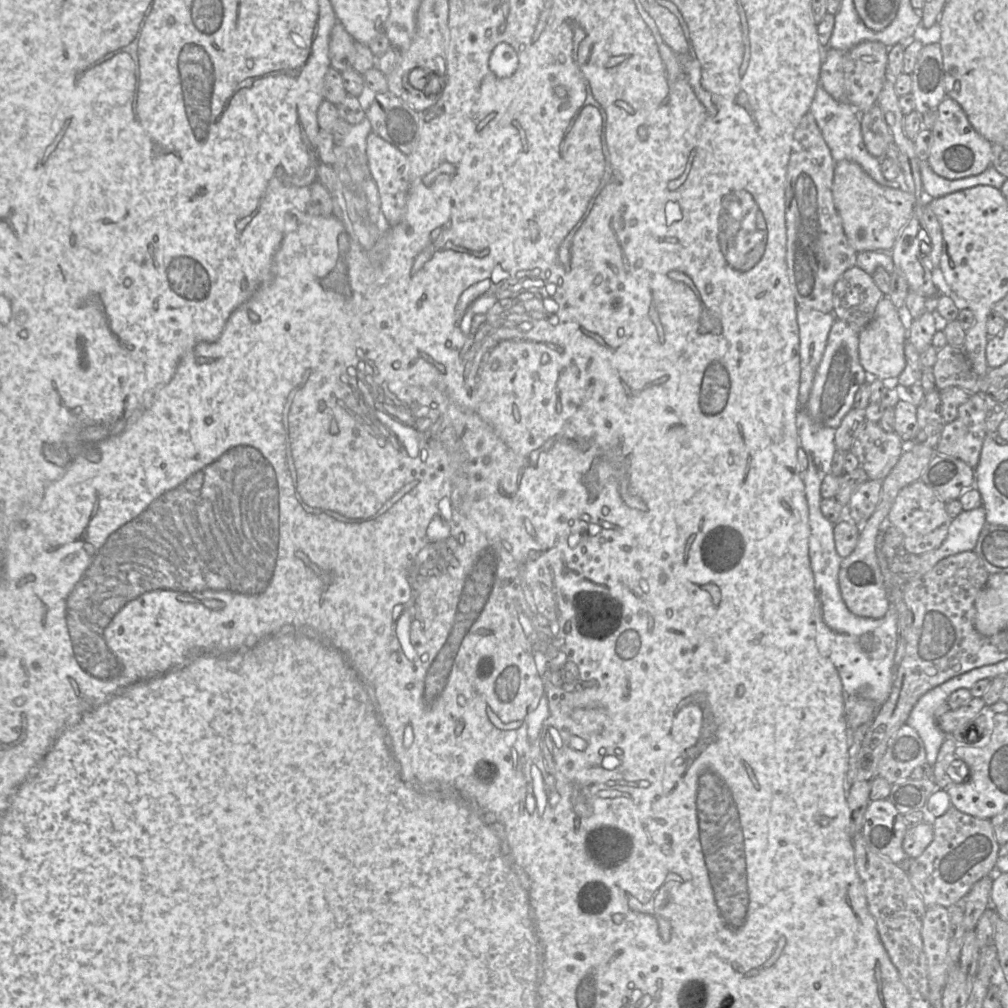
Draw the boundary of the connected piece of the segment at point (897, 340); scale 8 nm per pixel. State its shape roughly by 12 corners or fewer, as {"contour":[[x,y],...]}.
{"contour":[[888,296],[859,332],[859,361],[880,380],[906,366],[908,322]]}

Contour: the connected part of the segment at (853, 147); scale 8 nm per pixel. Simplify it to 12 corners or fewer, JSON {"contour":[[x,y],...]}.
{"contour":[[820,84],[809,112],[835,162],[859,164],[878,184],[908,192],[888,181],[866,149],[861,118]]}

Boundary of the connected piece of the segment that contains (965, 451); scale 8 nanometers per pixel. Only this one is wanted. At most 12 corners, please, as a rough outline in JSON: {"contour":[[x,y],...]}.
{"contour":[[970,393],[935,454],[975,468],[987,436],[984,398]]}

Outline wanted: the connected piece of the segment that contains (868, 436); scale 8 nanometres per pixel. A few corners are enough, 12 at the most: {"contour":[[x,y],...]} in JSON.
{"contour":[[865,419],[851,452],[870,480],[882,481],[906,443]]}

